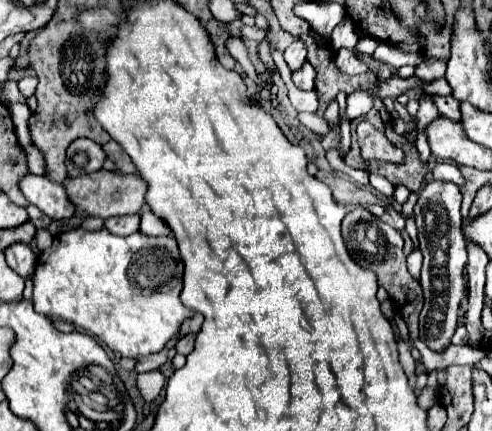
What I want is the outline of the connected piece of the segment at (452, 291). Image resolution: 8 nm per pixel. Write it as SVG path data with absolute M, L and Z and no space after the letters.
M430 181L414 207L420 251L424 255L422 279L424 289L424 309L420 313L420 339L434 351L444 351L450 345L450 339L456 331L458 307L464 297L464 265L466 265L466 239L462 233L462 215L460 215L462 193L454 183Z

